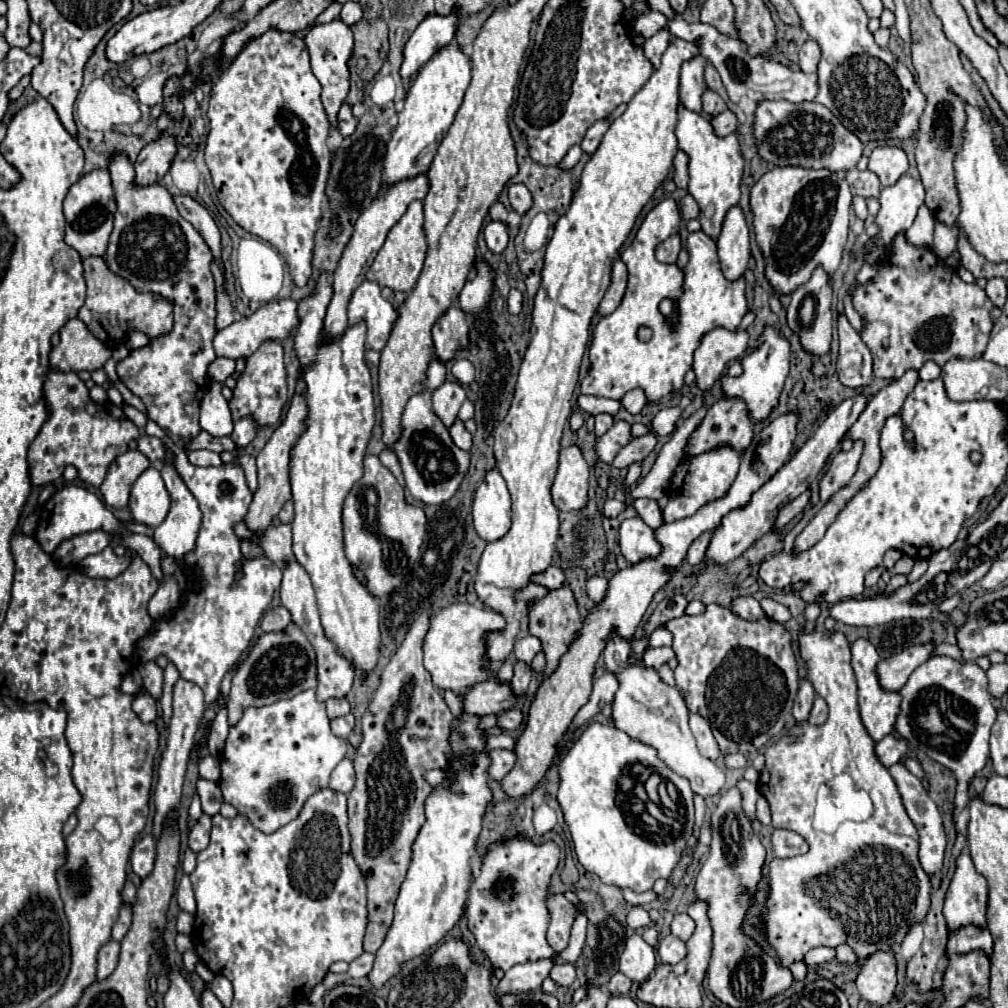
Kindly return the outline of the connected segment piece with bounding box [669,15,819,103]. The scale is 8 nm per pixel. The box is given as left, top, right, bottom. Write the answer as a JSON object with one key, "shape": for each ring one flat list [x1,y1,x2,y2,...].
{"shape":[[677,15,673,21,669,21,669,29,675,37,681,37,685,41,697,41,701,45,701,55,715,65,719,71,723,85,727,89,727,95,733,103,739,103,741,97,749,97,753,101,773,101,773,99,785,99,791,103,803,103,813,101,817,95,817,75,815,73,803,73,803,71,791,71,789,67,783,67,781,63,775,63,767,57,751,57,747,53,747,47,733,37,727,37,719,33,715,27,705,23,687,23]]}

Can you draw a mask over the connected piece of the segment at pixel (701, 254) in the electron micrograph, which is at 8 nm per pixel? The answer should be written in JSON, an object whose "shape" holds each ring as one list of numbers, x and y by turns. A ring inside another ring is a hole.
{"shape":[[666,198,655,205,641,223,633,243,621,253,621,259,629,269,627,291,621,305,611,315,605,315,593,331,589,349,591,369,581,381,583,395,621,401,627,391,639,387,645,391,647,401,655,403,667,393,675,393,683,387,683,377,693,367,693,351,707,331,715,327,737,331,743,315,747,313,745,277,739,277,737,281,725,279,719,269,715,241,703,231,691,233,689,237,689,267,699,271,693,271,693,275,689,275,687,305,681,303,677,309,677,301,683,293,685,273,675,263,659,263,655,257,655,247,669,235,679,232,681,214,678,210,678,205,672,198],[665,298,675,303,675,309,671,311,671,315,667,315,667,321,675,323,679,317,677,327,669,327,665,317,657,309],[641,327,649,327,653,331,653,337,649,341,641,341,637,337,637,331]]}

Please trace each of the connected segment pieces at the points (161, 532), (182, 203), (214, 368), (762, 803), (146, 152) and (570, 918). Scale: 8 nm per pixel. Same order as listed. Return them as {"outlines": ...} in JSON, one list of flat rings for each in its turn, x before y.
{"outlines":[[[165,465,161,469,161,475,163,475,163,481,165,481,165,487,171,495,171,509,165,517,165,521,155,527,155,533,153,533,153,541,161,547,161,551,177,561,181,561,185,557,185,553,191,553,197,545,197,529,201,529,201,509,195,501,195,497,191,495,191,491,185,487,185,483,181,481,181,477,177,475,177,471,173,469,173,465]],[[177,195,173,197,175,199,175,205,181,213,183,219,187,219,199,233,201,237,205,239,205,243,209,245,215,261,219,263,221,271,225,273,225,267,223,267,223,259,221,259,221,233,215,225,215,221,211,219,211,215,207,213,207,209,203,205,199,205,193,197,189,195]],[[215,359,209,367,209,377,223,381,225,377,229,377,235,369,235,361,233,359]],[[759,797,757,801,757,819,763,823,763,825,769,825,771,823,771,811,769,811,769,803,765,801,765,797]],[[159,135,155,141,143,147,135,161,137,185,153,185,161,181,163,175,169,171,169,165,173,163,175,155,177,143,173,135]],[[563,893,549,895,547,897,547,909,551,915,547,941,555,949,555,955,557,955,559,951,563,951,567,947,571,925,575,921,575,917,581,915,585,909,583,909,583,905,573,905,571,901,567,901]]]}

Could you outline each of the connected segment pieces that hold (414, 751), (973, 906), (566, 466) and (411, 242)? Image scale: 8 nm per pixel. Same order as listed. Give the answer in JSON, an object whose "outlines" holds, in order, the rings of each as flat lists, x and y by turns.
{"outlines":[[[425,611,411,625,403,645,397,649,397,653,387,663,381,675,381,685,375,691,375,697,363,715,363,721,361,721,363,741,353,759,357,783,353,791,347,795,349,833,351,833,351,853,367,881,369,925,367,925,363,947,369,953,375,953,381,947,381,941,385,939,385,933,389,931,389,925,393,921,397,893,405,881,405,873,409,871,409,861,413,855,413,841,417,839,417,833,421,825,425,823,425,797,433,793,433,787,425,781,425,773,431,769,443,771,449,767,453,759,451,749,449,749,449,725,453,721,453,715,445,699,433,685,429,671,423,665,423,641,425,641,425,633,429,631,431,615,433,615,431,611]],[[961,853,957,857,955,875,945,895,943,915,947,919,949,929,957,929,961,925,985,925,987,911,987,883,981,877,969,855]],[[575,445,561,449,551,499,559,511,585,509,589,501,589,465]],[[413,201,407,207,407,213,389,231,385,245,381,247,373,265,367,271,367,279,377,281,381,287,389,287,393,291,409,293,419,279,425,251,427,251,427,243,425,243,425,233,423,233,423,203]]]}

